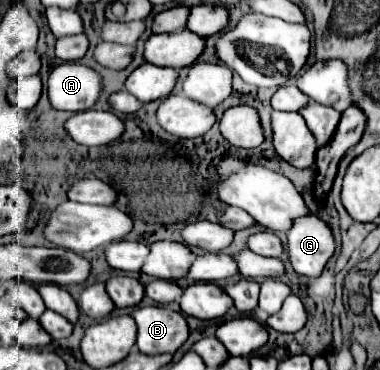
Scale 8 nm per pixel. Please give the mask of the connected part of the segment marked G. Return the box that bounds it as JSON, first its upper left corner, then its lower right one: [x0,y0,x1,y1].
[287,215,335,277]

